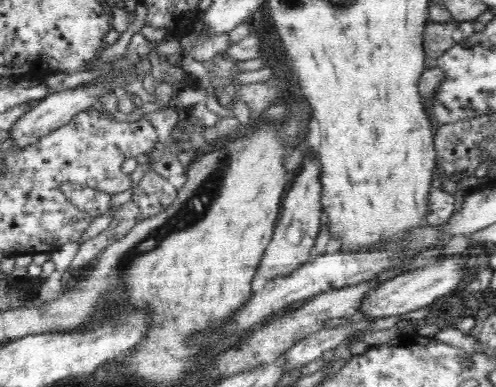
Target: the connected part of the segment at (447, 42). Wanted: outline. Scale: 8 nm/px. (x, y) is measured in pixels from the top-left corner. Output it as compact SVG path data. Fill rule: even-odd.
M452 18L442 23L430 21L423 36L425 56L437 59L452 46L464 42L474 33L475 23L476 20L458 22Z

